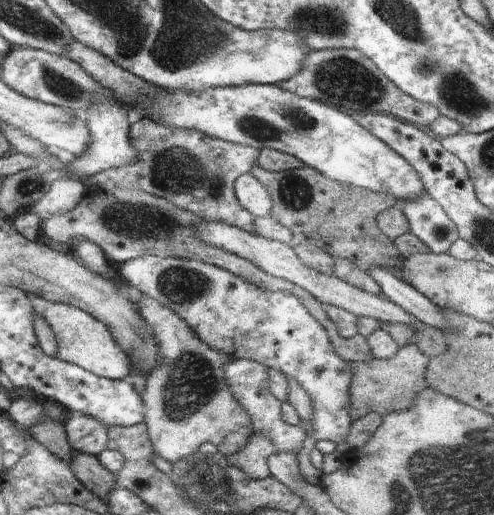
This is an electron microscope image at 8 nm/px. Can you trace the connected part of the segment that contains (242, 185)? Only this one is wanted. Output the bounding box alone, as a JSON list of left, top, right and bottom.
[234,173,272,217]

